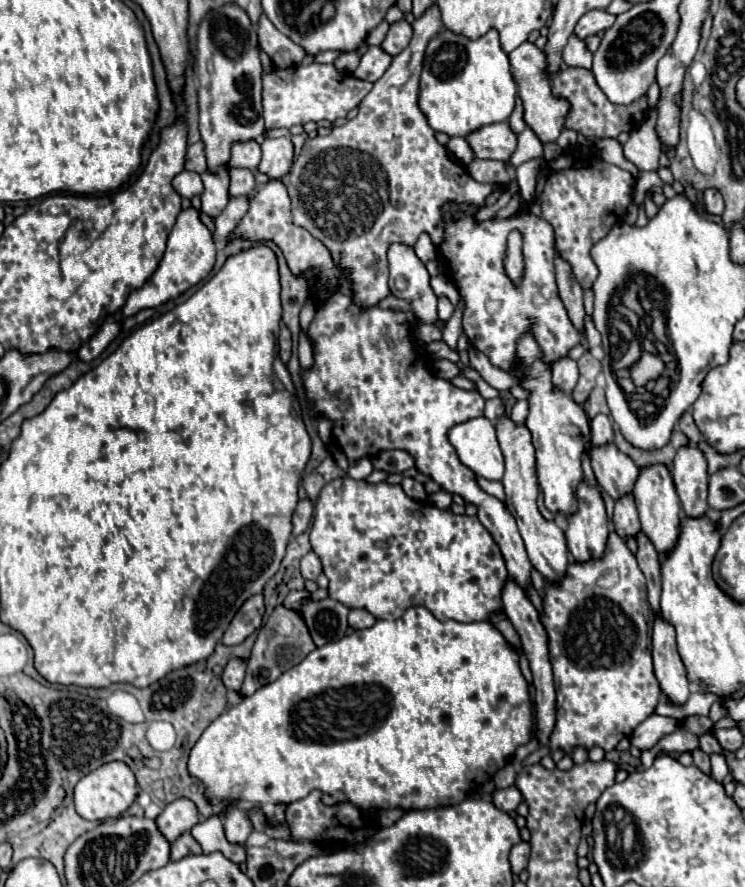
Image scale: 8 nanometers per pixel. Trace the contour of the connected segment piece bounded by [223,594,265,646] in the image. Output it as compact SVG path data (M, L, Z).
M255 594L249 600L245 600L245 604L239 608L239 612L231 620L229 628L225 630L223 644L227 644L227 646L241 644L251 632L255 632L261 626L263 612L265 612L265 604L263 604L261 594Z

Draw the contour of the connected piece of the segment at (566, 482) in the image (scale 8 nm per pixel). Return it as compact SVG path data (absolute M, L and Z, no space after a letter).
M525 332L521 340L517 340L517 354L511 366L511 376L519 378L519 386L529 392L529 416L525 426L531 432L535 456L537 456L537 482L541 492L545 494L545 506L553 512L569 516L577 510L575 502L575 486L583 480L581 470L581 454L585 452L587 440L575 440L569 436L569 424L575 424L589 436L589 420L585 410L563 390L557 390L551 378L551 366L543 360L541 348L531 332Z

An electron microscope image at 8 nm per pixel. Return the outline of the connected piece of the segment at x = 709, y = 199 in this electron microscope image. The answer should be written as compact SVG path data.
M707 188L705 190L705 206L707 206L707 212L709 214L721 216L723 210L725 210L725 202L723 202L721 192L717 192L715 188Z

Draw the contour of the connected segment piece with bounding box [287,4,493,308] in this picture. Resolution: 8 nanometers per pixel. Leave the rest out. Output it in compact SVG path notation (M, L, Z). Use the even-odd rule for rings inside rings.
M431 4L425 14L413 22L413 38L409 46L393 58L381 80L377 80L371 92L361 100L359 114L343 126L333 128L329 136L315 136L313 140L307 140L293 164L295 170L291 170L289 174L287 190L291 196L293 222L301 228L307 228L315 238L319 238L331 250L341 268L349 270L349 280L355 290L353 300L363 308L375 306L385 296L389 296L389 244L397 242L409 244L413 248L417 238L425 232L431 236L431 242L435 246L441 246L445 242L443 206L447 202L457 202L471 208L483 208L485 198L493 192L491 184L475 182L469 176L467 168L447 154L445 146L437 142L435 130L429 128L425 116L417 106L419 74L425 46L441 26L441 12L437 4Z

